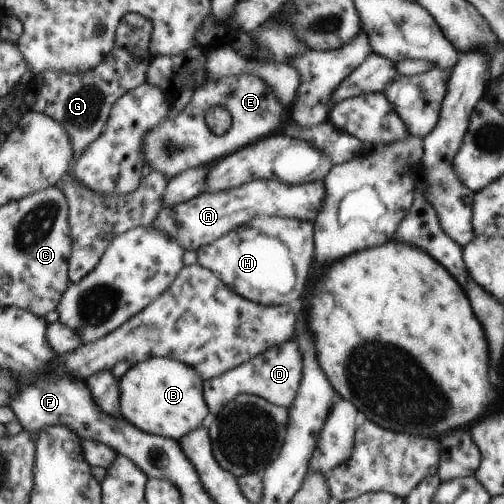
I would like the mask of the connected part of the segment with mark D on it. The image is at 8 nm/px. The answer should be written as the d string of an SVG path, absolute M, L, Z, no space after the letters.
M290 340L269 348L240 367L232 368L220 376L203 383L203 394L209 414L216 416L237 394L256 395L277 407L289 409L296 398L303 377L303 356L299 344Z

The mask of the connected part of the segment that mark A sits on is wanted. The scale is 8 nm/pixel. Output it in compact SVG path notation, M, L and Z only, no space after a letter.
M254 180L250 184L240 186L238 190L202 192L190 201L175 207L164 205L150 226L180 243L185 252L197 251L198 248L212 244L218 240L218 237L246 224L254 217L286 216L286 218L312 222L320 212L320 204L324 202L324 196L326 196L326 190L322 180L302 184L302 186L282 184L282 190L276 180Z

